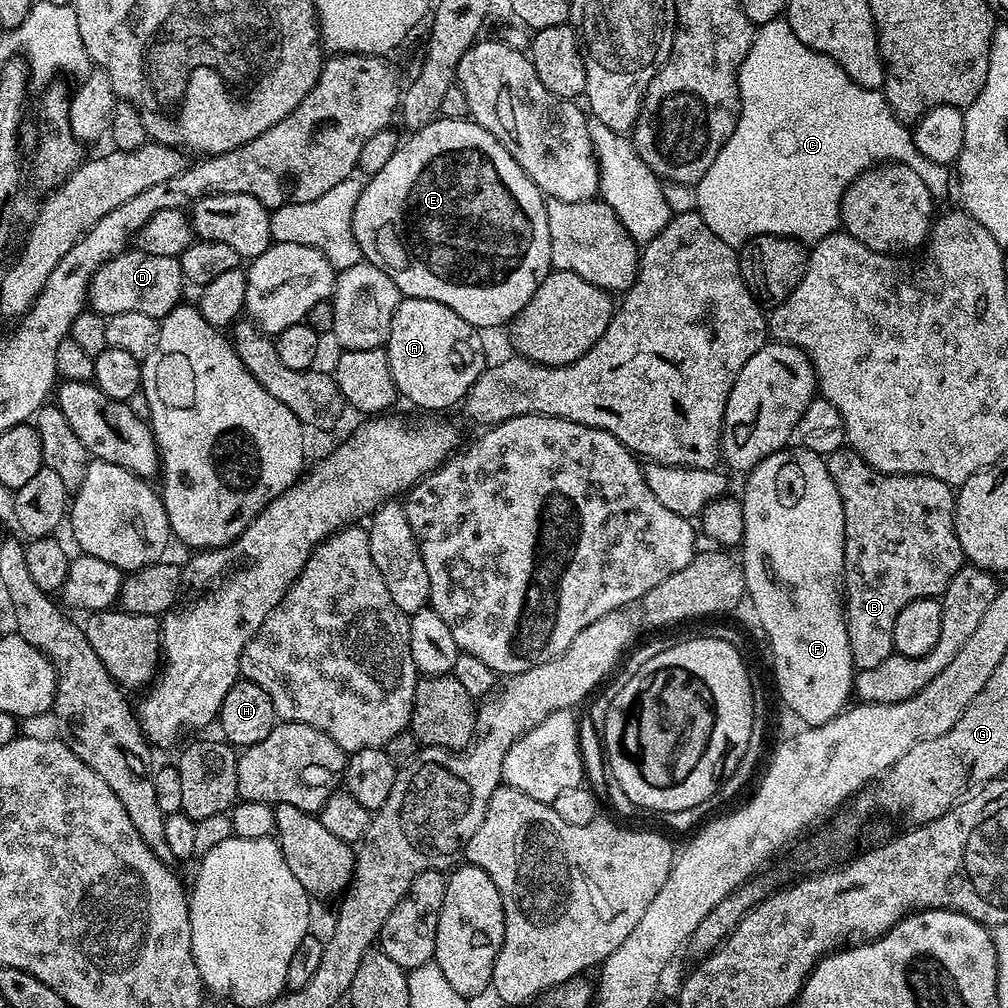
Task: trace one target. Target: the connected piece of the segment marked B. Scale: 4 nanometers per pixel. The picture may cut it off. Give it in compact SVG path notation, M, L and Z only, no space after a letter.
M841 450L831 453L827 457L828 469L836 483L838 494L842 498L842 510L844 511L844 582L842 585L843 595L846 597L846 619L848 622L848 637L850 638L850 654L853 665L857 669L877 668L886 662L886 658L893 655L894 649L894 622L898 622L898 614L910 602L915 600L927 600L929 598L943 597L946 586L958 574L960 568L965 567L964 551L956 537L956 497L953 485L942 482L933 476L888 476L885 472L875 472L857 452Z

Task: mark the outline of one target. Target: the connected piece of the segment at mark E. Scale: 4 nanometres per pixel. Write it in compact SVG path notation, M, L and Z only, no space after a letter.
M437 118L431 120L426 126L415 129L411 133L409 140L405 139L400 147L396 149L394 158L382 166L382 170L371 173L370 182L367 181L361 190L361 197L358 198L358 204L354 208L353 214L353 234L357 238L357 244L361 248L363 259L370 264L378 265L385 274L388 275L398 286L401 297L411 298L413 300L433 300L450 310L454 314L462 317L466 323L472 325L477 330L484 328L496 328L507 325L515 316L520 313L522 306L530 302L534 290L538 290L540 283L548 277L552 268L552 259L550 258L550 222L546 218L548 209L548 200L538 186L534 186L532 179L514 162L514 158L486 130L481 124L476 123L471 118L463 120L445 120Z

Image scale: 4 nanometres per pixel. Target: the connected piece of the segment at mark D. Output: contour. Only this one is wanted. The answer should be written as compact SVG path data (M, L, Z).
M125 250L110 262L101 266L92 275L92 284L88 288L88 304L91 311L107 318L114 314L150 314L150 318L163 320L170 310L182 303L180 296L186 289L182 266L175 256L146 254L139 250Z

